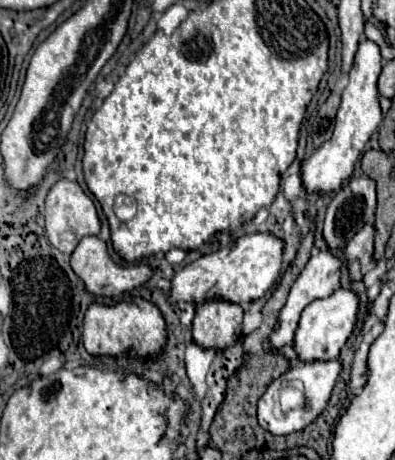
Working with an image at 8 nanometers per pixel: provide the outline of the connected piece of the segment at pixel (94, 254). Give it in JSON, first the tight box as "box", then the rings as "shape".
{"box":[71,237,153,297],"shape":[[[83,237],[81,243],[77,245],[77,249],[71,255],[71,265],[73,265],[73,271],[83,279],[85,287],[91,293],[95,293],[95,295],[107,295],[107,297],[115,297],[119,293],[131,291],[135,287],[141,287],[153,275],[153,269],[149,265],[143,265],[143,263],[141,265],[117,265],[111,259],[105,241],[99,239],[99,237]]]}

